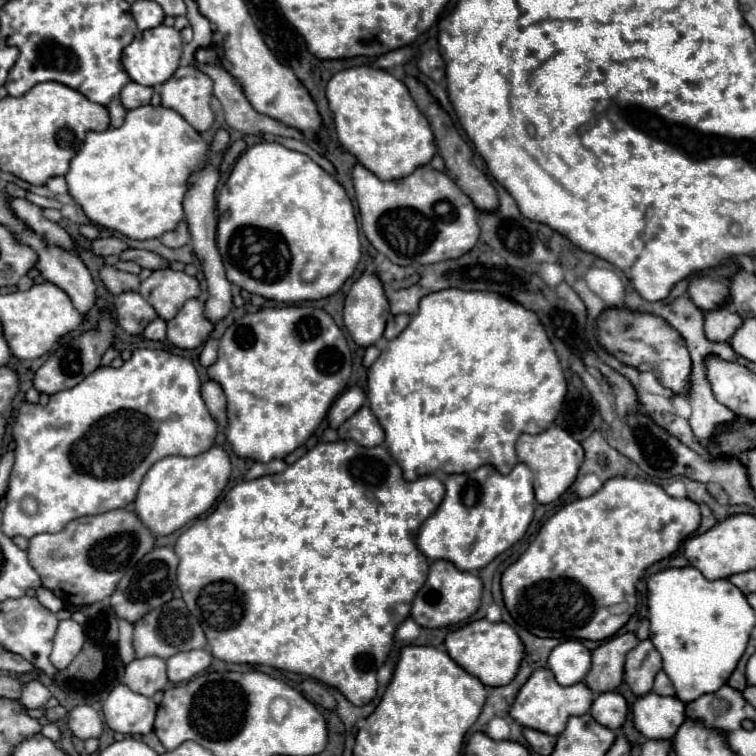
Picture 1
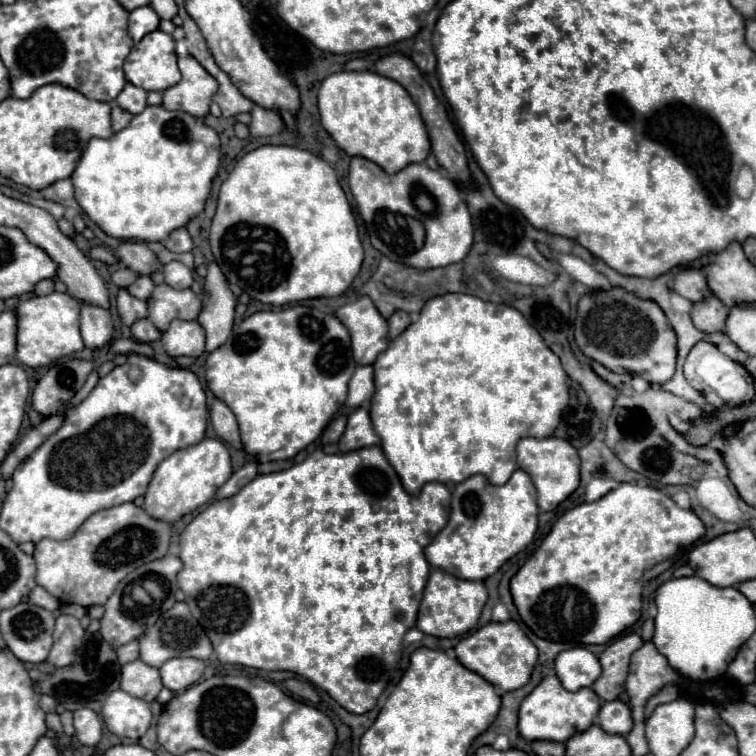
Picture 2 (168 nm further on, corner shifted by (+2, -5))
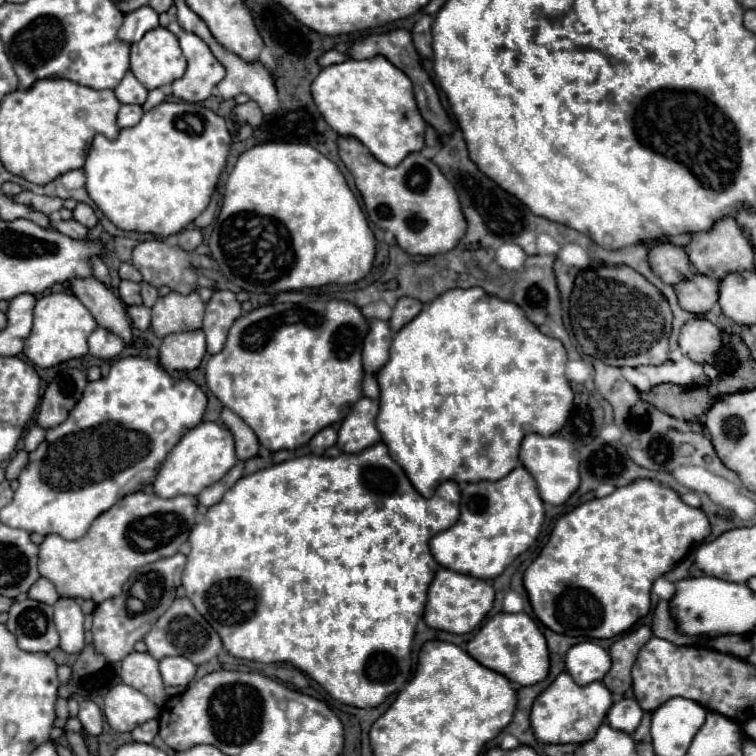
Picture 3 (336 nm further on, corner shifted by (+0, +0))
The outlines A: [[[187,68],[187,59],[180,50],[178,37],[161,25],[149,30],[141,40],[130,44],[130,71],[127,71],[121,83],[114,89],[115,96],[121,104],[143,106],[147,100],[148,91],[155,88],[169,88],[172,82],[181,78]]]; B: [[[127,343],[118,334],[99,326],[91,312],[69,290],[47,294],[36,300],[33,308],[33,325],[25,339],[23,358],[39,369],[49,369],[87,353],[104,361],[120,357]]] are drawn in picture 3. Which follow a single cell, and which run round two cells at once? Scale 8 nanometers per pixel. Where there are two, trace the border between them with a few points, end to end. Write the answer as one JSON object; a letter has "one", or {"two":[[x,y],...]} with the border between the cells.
{"A":{"two":[[130,70],[139,80],[148,90]]},"B":{"two":[[98,325],[87,338],[88,352]]}}

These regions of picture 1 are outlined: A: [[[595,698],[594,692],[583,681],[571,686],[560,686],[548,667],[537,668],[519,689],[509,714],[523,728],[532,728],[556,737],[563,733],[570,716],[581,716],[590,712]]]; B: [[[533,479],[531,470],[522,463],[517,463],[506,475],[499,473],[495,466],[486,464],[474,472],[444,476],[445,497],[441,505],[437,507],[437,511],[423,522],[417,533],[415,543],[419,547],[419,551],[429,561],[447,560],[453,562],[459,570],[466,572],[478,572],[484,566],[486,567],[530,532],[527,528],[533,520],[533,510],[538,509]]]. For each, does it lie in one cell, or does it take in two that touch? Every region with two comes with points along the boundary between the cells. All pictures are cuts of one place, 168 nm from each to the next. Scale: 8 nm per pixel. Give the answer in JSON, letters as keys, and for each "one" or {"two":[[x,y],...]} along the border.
{"A":"one","B":"one"}

